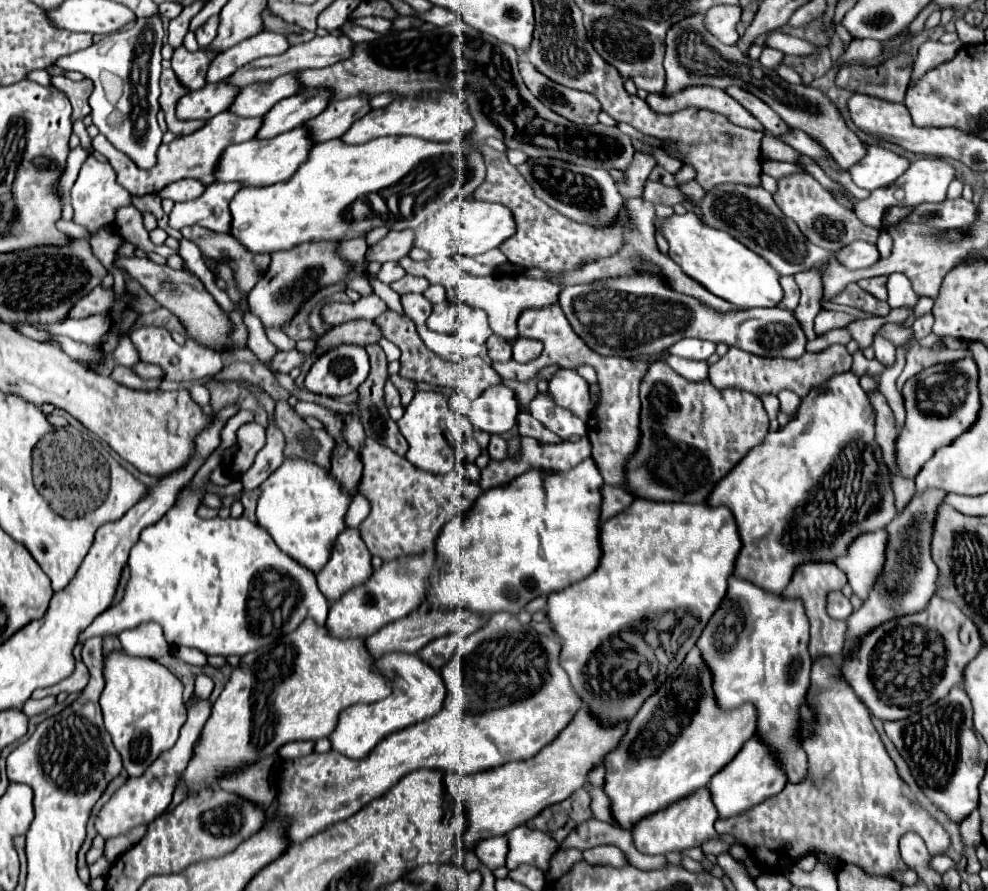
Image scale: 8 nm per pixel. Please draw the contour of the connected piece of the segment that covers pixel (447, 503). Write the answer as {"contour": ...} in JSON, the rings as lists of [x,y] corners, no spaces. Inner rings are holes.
{"contour":[[[366,438],[362,444],[360,462],[364,466],[360,494],[370,502],[370,514],[358,526],[358,532],[370,554],[380,556],[382,560],[396,560],[402,554],[430,550],[444,524],[462,512],[468,512],[482,494],[476,482],[468,482],[456,472],[440,476],[418,470],[416,466],[410,466],[404,456],[378,446],[372,438]]]}

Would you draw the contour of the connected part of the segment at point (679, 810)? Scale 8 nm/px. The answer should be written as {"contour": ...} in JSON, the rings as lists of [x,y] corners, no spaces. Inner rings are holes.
{"contour":[[[702,788],[678,802],[670,804],[668,808],[658,810],[656,814],[650,814],[650,816],[638,820],[638,824],[634,824],[634,828],[632,828],[632,836],[634,836],[634,844],[638,846],[638,850],[642,850],[642,854],[682,852],[686,848],[700,846],[708,838],[716,838],[718,836],[714,830],[716,820],[718,820],[718,810],[712,802],[710,790]]]}

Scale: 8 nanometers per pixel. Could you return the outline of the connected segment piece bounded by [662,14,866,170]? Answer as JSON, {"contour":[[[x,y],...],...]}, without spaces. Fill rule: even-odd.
{"contour":[[[702,14],[682,18],[668,30],[664,70],[666,88],[662,96],[674,96],[690,86],[714,86],[724,90],[736,84],[766,102],[788,126],[800,128],[814,140],[822,142],[842,170],[850,170],[866,154],[860,138],[844,124],[838,108],[820,90],[802,84],[792,86],[778,78],[772,68],[762,68],[760,62],[750,62],[750,58],[746,58],[736,46],[724,46],[714,34],[706,30]]]}

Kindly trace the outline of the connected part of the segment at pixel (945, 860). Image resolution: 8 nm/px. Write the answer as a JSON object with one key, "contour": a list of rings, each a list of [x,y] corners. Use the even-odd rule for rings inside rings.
{"contour":[[[934,856],[932,860],[930,860],[930,864],[932,864],[932,868],[938,872],[940,870],[940,874],[944,874],[946,870],[956,869],[963,870],[966,867],[967,859],[962,857],[959,862],[954,862],[950,856]]]}

